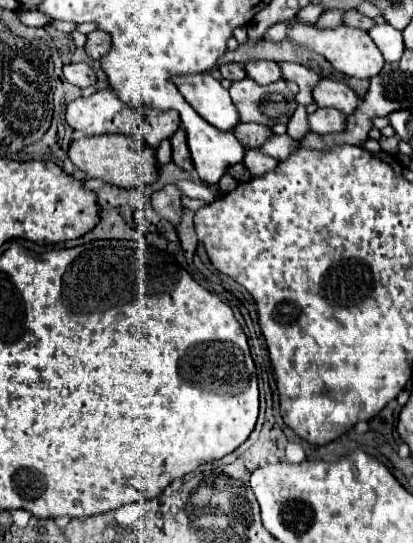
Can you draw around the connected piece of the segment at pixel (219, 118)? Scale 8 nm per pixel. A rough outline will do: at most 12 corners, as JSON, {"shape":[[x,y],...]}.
{"shape":[[210,74],[174,76],[180,94],[218,130],[240,114]]}

